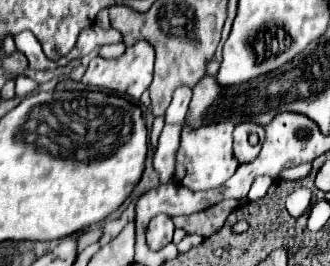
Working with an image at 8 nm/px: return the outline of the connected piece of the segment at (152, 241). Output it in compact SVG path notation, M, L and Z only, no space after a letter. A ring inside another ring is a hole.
M165 214L155 216L147 226L147 246L151 250L159 250L159 248L167 246L173 238L173 230L175 230L175 226L169 216L165 216Z

